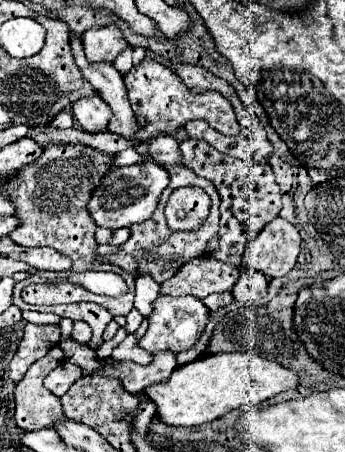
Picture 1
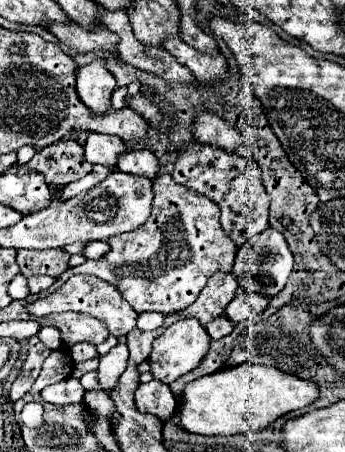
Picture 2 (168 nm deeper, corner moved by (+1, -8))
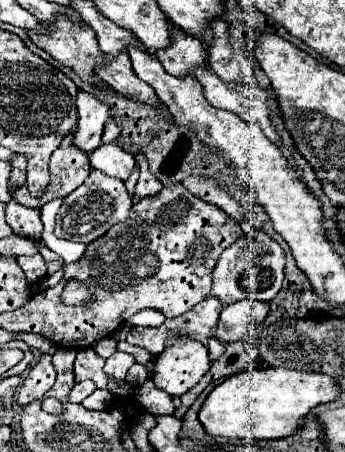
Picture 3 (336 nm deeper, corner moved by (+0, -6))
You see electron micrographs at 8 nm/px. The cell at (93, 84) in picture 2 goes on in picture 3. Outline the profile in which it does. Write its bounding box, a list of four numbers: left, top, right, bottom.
[73,90,109,154]

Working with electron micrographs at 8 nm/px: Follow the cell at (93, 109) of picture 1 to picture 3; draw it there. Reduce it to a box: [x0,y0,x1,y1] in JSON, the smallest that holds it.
[89,144,135,180]

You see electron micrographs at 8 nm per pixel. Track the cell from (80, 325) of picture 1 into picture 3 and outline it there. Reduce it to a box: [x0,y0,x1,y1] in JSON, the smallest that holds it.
[75,348,133,398]

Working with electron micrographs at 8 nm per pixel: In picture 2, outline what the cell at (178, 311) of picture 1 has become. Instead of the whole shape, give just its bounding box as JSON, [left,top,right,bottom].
[148,318,210,384]

